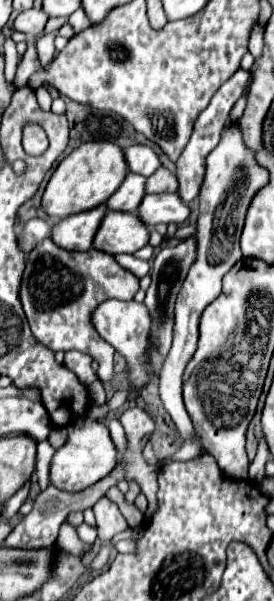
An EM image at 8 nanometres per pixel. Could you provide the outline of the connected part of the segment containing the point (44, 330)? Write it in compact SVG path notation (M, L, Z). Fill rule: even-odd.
M51 239L39 243L27 257L27 267L21 281L21 303L39 343L51 351L77 349L91 355L99 363L99 379L113 379L113 353L115 349L95 335L91 327L91 311L107 299L133 299L139 291L139 277L123 269L115 257L89 249L89 251L63 251Z

